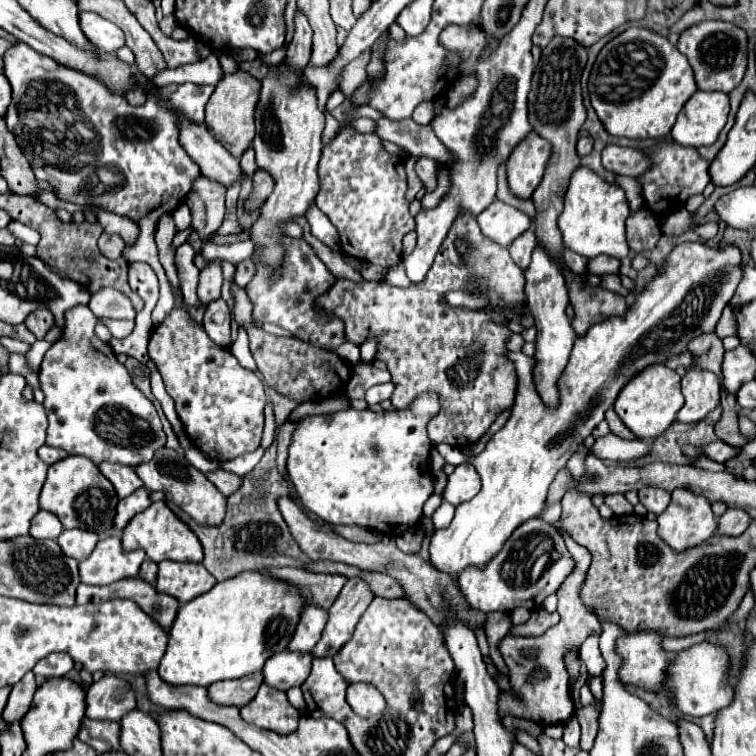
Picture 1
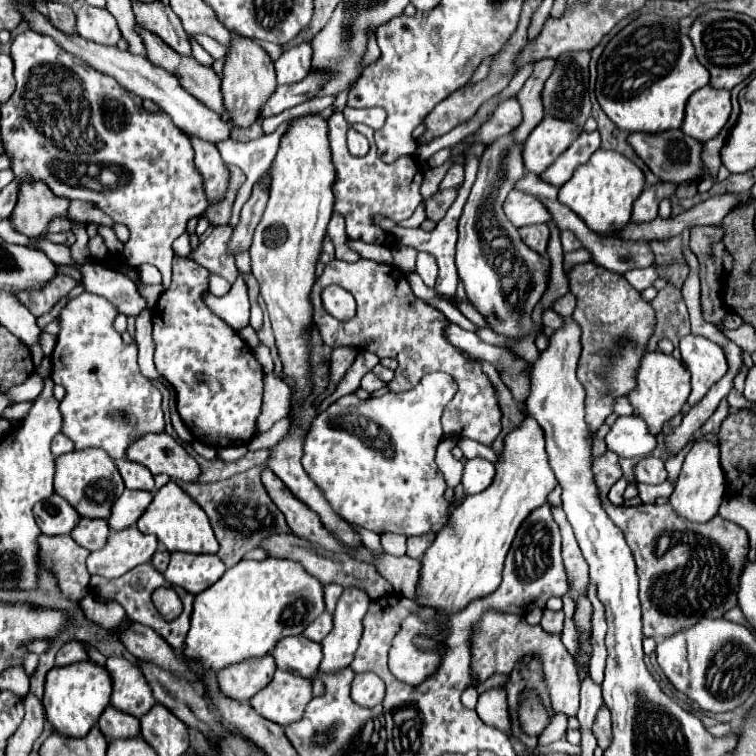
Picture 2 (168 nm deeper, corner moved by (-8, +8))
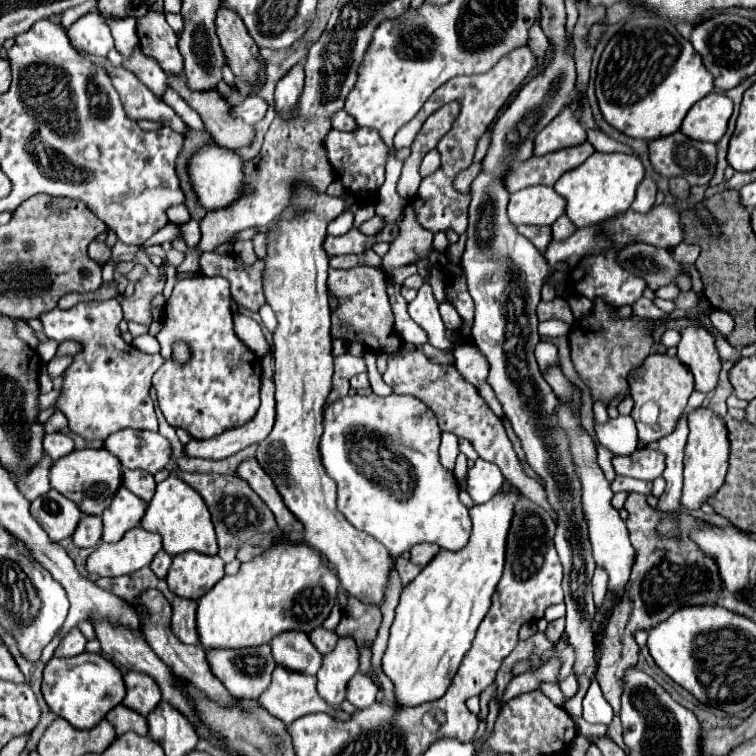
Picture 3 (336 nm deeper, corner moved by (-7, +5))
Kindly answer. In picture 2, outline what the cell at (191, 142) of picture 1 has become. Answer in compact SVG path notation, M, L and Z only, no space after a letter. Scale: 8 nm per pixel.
M17 5L19 11L23 13L25 21L29 23L29 27L37 33L43 33L43 35L49 35L53 37L63 49L67 49L69 53L81 57L85 63L89 63L91 67L99 69L101 73L107 73L111 77L115 77L125 89L129 89L133 95L141 97L141 99L151 99L153 103L157 103L157 107L161 111L165 111L173 123L185 131L185 133L191 133L191 135L197 135L209 143L217 143L217 141L223 141L229 137L229 131L231 131L231 125L227 125L225 121L221 121L221 117L207 109L201 101L195 101L193 95L189 95L177 81L177 77L173 77L171 73L167 73L165 69L161 67L155 67L147 57L137 57L137 55L131 55L129 51L119 51L117 47L107 47L107 45L99 45L99 43L93 43L93 41L87 41L79 35L73 35L73 37L65 37L61 31L57 31L41 13L33 11L31 7L27 5Z

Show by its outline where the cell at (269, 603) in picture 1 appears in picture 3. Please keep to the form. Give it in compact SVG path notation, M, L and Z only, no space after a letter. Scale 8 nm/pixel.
M280 542L272 550L240 566L238 574L224 576L216 588L198 600L196 630L202 648L250 648L268 644L286 630L310 632L328 618L338 598L338 576L322 564L310 546Z

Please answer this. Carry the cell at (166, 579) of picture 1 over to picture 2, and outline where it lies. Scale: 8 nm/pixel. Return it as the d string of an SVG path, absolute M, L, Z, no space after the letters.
M171 553L167 571L163 573L171 585L183 587L197 595L211 587L225 573L225 565L217 555L193 555L193 553Z

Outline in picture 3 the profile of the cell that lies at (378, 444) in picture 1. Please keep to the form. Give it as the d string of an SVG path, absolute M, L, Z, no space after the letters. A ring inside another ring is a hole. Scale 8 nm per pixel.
M390 394L386 398L380 396L344 396L330 404L324 410L324 434L320 438L320 458L326 474L338 486L338 510L344 518L358 530L374 536L382 542L392 556L400 556L404 550L410 550L420 542L434 542L448 550L460 550L466 546L472 530L468 508L458 500L458 484L452 472L442 468L438 462L438 446L440 446L440 428L436 424L436 416L432 410L420 402L416 396L398 396ZM362 472L410 472L410 488L400 496L384 484L382 478L372 480Z

